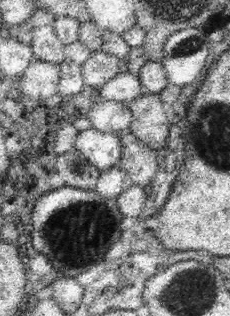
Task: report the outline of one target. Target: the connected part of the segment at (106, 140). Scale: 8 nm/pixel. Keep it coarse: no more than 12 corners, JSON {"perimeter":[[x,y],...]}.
{"perimeter":[[79,132],[75,150],[101,171],[117,166],[115,133]]}

